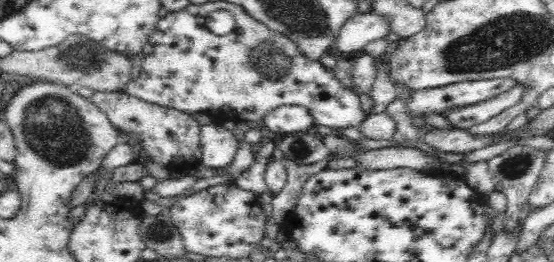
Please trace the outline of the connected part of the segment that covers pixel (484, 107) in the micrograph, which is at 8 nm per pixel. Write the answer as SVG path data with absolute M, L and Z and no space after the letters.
M518 83L490 100L473 104L472 106L454 108L454 110L442 115L452 123L454 128L468 130L471 126L490 120L493 116L518 104L522 100L524 88L526 88L526 85Z

